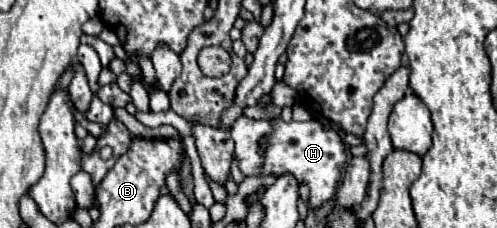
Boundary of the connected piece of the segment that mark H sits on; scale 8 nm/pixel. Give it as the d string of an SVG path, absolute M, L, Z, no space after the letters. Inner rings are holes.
M245 115L231 125L231 137L235 141L235 155L239 159L239 167L243 175L283 175L293 173L299 183L307 183L311 189L309 207L319 207L323 201L335 195L341 167L345 165L345 143L339 133L331 129L323 129L317 119L297 123L289 121L283 123L281 119L275 121L253 121ZM269 135L269 145L263 155L259 155L259 137Z

